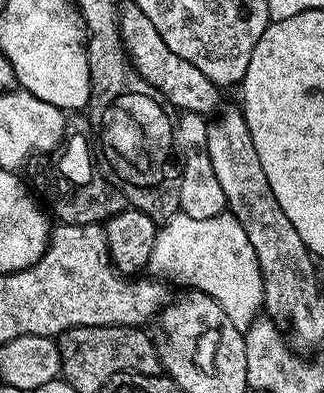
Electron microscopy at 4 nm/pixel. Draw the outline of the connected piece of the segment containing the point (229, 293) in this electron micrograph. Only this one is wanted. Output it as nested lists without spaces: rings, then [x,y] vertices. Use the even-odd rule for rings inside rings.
[[[177,213],[157,230],[154,253],[150,253],[146,271],[152,277],[163,277],[165,280],[177,279],[180,283],[188,282],[187,286],[191,290],[201,291],[214,297],[214,301],[222,305],[226,317],[230,317],[230,321],[234,321],[234,325],[242,332],[247,331],[253,319],[261,314],[264,305],[264,282],[258,257],[254,253],[254,245],[250,245],[250,237],[246,237],[246,229],[242,229],[242,225],[231,213],[205,219]]]

